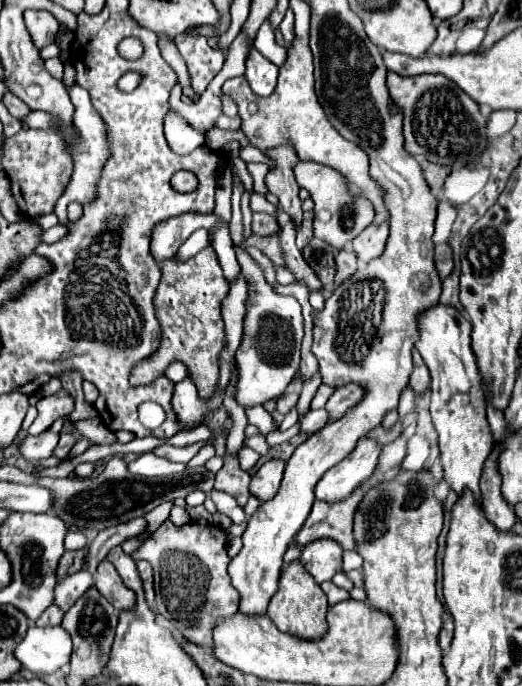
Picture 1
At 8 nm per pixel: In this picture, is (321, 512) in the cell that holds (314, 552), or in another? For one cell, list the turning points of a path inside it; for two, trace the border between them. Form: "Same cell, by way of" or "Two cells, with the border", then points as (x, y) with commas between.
Two cells, with the border (303, 547), (320, 538), (333, 538), (338, 544), (342, 545), (343, 551)

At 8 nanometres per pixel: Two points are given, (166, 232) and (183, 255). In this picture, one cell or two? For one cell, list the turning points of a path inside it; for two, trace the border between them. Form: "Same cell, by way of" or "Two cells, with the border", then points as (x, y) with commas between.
Two cells, with the border (175, 259), (176, 254), (180, 249), (180, 246), (182, 246), (182, 244), (186, 242), (186, 240), (196, 230), (205, 228), (208, 231)

